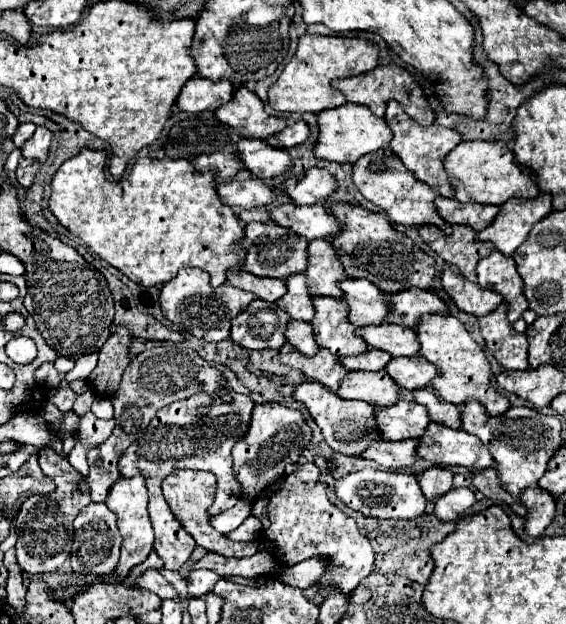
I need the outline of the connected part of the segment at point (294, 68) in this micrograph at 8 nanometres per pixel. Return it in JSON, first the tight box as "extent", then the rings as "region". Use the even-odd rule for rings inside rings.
{"extent":[268,34,378,112],"region":[[[304,34],[298,40],[298,50],[294,58],[286,64],[278,80],[268,90],[268,104],[278,112],[314,112],[326,108],[336,108],[346,102],[346,98],[330,86],[334,78],[350,78],[374,70],[378,66],[378,44],[364,38],[348,36],[318,36]]]}

